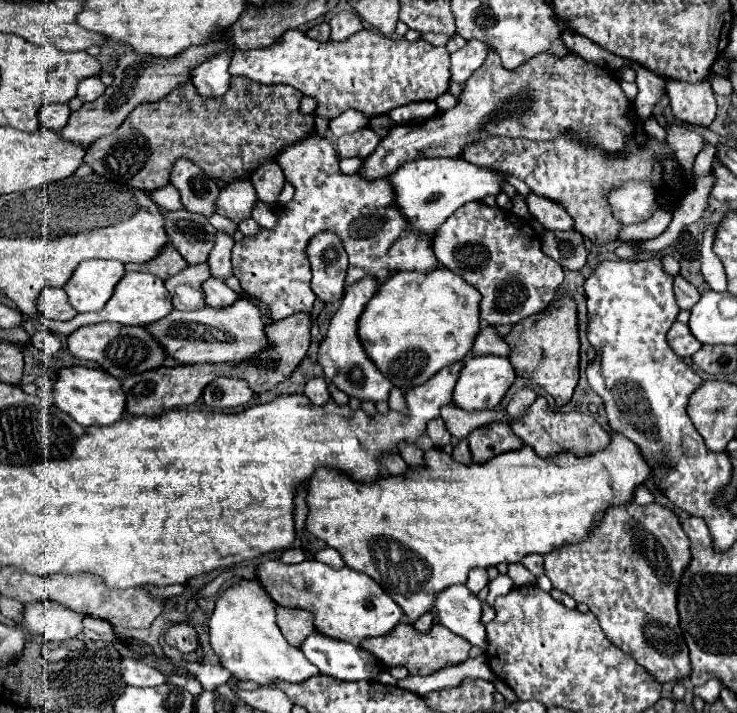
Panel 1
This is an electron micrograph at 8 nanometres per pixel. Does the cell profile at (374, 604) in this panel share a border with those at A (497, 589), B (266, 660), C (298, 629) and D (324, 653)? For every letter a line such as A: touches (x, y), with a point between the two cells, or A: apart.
A: apart
B: touches (264, 590)
C: touches (300, 608)
D: touches (337, 639)

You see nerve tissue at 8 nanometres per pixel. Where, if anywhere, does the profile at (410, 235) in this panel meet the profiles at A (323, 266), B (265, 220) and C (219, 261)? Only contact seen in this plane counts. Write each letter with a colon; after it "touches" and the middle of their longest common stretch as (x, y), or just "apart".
A: touches (308, 260)
B: touches (276, 221)
C: touches (230, 259)

